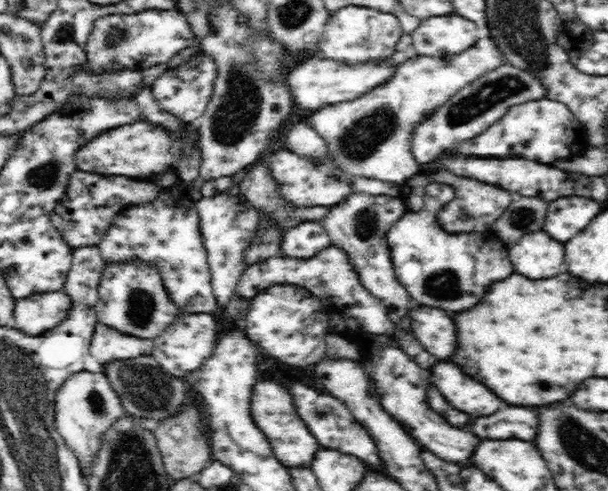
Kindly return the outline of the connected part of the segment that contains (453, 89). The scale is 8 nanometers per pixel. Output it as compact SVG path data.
M479 39L475 47L463 51L461 55L443 56L443 59L423 57L418 55L411 61L397 64L393 77L385 85L381 85L361 98L355 98L353 102L341 102L320 107L313 111L313 115L307 117L308 124L322 136L328 145L328 155L337 163L337 167L351 172L354 175L370 176L371 179L388 181L389 183L402 184L406 179L417 175L419 167L417 161L411 155L411 137L413 129L425 121L431 113L441 104L451 99L452 95L461 91L467 84L485 75L491 69L497 69L506 63L501 59L501 51L495 47L493 39Z

